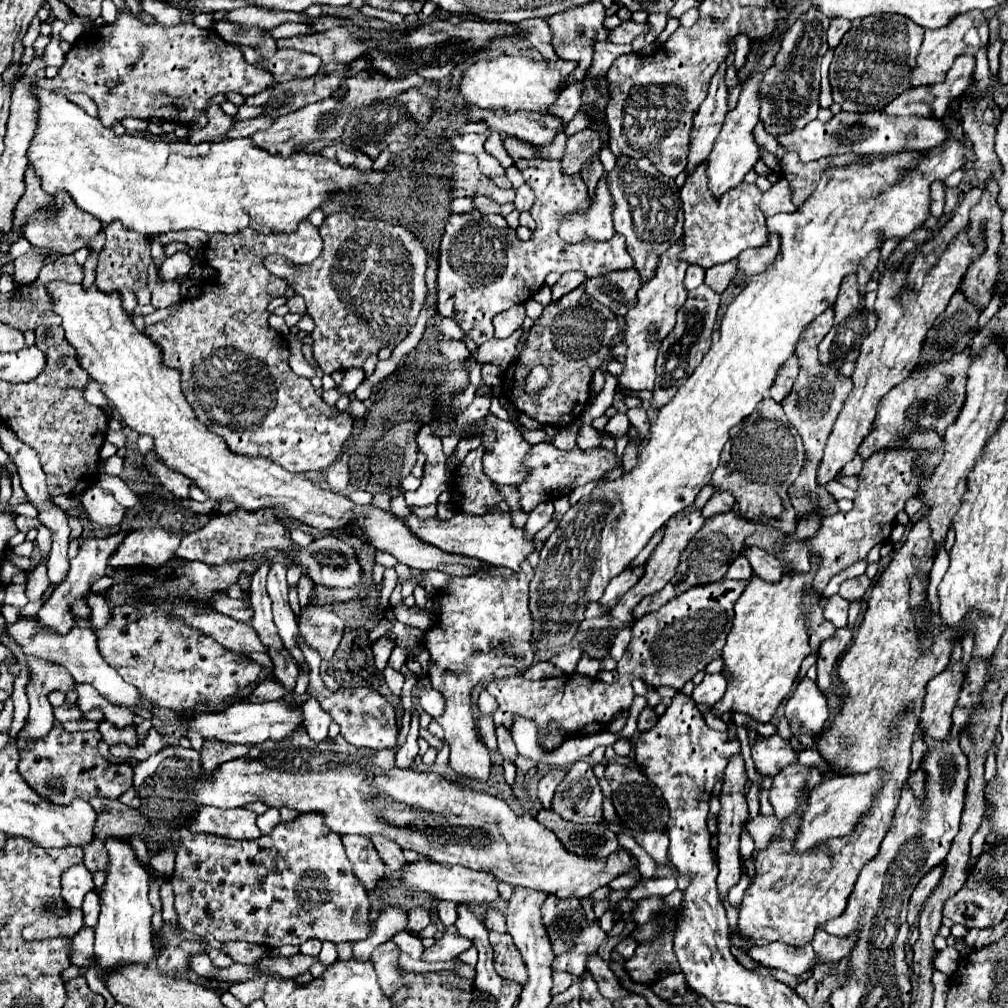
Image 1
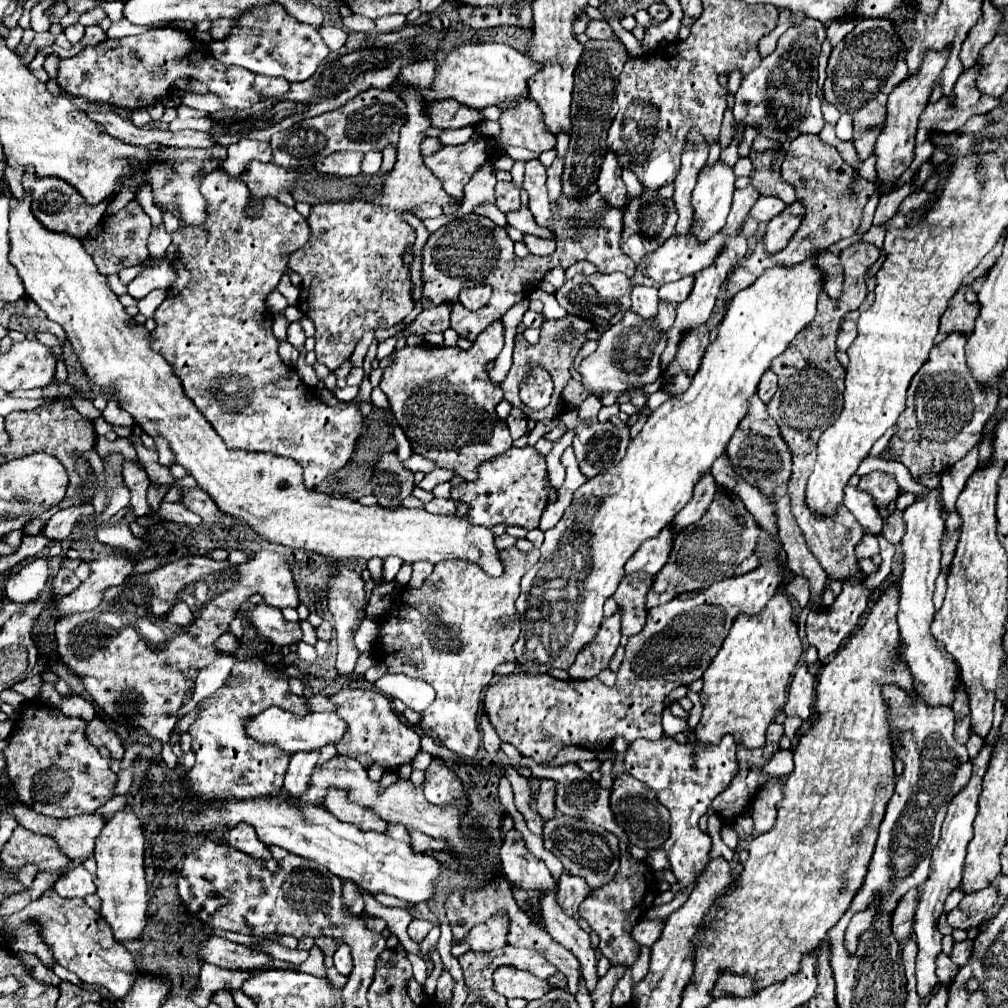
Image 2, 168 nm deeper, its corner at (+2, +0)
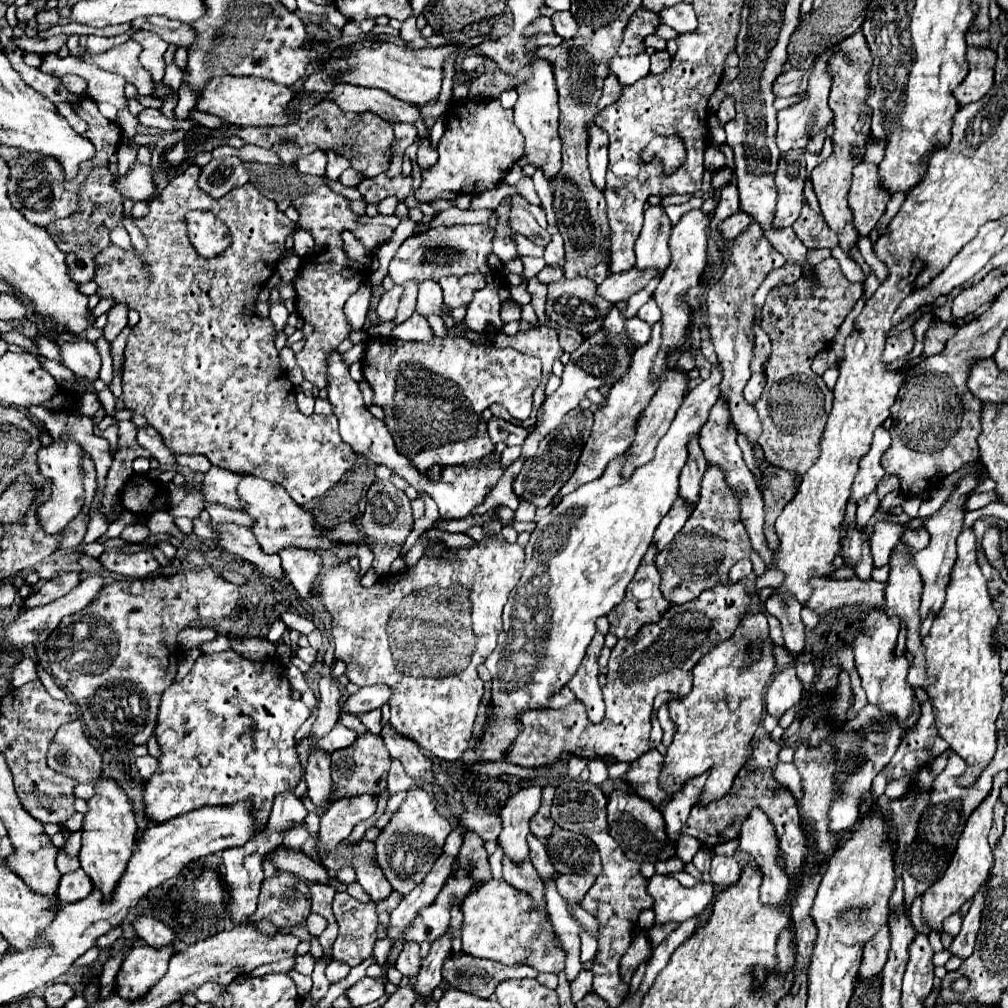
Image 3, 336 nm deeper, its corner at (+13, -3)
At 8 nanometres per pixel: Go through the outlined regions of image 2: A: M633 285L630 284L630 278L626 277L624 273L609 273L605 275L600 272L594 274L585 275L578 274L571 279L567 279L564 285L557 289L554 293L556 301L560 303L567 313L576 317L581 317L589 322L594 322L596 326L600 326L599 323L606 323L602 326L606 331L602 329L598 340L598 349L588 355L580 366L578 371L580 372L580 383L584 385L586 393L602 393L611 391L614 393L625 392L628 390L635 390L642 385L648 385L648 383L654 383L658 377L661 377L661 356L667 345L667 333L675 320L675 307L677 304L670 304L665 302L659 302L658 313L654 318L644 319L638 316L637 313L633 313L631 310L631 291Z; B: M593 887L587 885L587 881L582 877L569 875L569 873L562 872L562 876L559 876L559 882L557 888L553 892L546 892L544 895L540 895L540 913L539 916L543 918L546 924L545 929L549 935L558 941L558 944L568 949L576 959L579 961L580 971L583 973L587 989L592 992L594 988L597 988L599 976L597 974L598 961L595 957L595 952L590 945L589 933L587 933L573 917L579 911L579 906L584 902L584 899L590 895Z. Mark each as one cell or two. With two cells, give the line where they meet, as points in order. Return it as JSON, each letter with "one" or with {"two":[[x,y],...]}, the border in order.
{"A":{"two":[[630,310],[619,320],[606,327]]},"B":{"two":[[556,889],[556,899],[559,906],[572,916]]}}

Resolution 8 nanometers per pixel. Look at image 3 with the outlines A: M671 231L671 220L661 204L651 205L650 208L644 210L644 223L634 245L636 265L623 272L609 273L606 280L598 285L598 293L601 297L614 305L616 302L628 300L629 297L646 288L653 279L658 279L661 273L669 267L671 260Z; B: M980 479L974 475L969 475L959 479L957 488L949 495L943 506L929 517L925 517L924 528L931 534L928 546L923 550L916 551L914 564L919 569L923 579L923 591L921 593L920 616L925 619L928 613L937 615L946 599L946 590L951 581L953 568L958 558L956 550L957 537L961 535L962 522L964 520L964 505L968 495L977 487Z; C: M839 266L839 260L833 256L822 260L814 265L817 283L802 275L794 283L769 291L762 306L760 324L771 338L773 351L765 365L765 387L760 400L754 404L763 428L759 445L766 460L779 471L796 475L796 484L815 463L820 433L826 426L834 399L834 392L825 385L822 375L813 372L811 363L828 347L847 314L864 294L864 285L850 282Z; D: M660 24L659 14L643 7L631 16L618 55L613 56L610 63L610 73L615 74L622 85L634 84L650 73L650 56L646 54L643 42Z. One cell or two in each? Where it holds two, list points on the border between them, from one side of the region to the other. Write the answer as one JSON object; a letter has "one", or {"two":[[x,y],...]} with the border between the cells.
{"A":{"two":[[636,264],[641,268],[654,266],[660,273]]},"B":"one","C":"one","D":{"two":[[645,52],[631,54],[618,55]]}}

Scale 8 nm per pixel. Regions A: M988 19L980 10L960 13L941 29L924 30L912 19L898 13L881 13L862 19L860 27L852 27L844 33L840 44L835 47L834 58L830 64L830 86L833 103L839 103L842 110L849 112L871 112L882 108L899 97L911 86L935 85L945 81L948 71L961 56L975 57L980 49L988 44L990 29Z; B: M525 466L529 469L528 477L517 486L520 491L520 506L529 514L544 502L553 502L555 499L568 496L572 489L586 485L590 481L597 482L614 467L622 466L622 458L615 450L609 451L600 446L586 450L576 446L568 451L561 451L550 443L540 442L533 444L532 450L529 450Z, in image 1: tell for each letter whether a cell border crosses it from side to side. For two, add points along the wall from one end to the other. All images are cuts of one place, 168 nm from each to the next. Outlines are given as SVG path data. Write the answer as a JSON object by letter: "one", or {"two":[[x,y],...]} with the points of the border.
{"A":{"two":[[925,30],[915,59],[915,67],[911,72],[911,85]]},"B":"one"}

